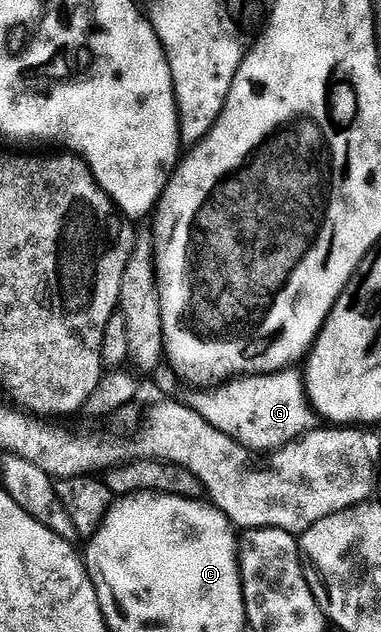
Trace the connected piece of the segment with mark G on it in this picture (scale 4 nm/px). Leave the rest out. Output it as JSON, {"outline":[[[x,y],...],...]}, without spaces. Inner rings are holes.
{"outline":[[[295,370],[243,374],[220,383],[216,388],[219,388],[216,392],[197,393],[189,400],[190,407],[202,416],[210,417],[214,404],[251,404],[251,417],[240,418],[239,432],[233,426],[226,431],[229,438],[242,440],[246,448],[252,448],[254,452],[268,453],[276,448],[283,448],[316,427],[317,418],[309,405],[304,381]]]}

